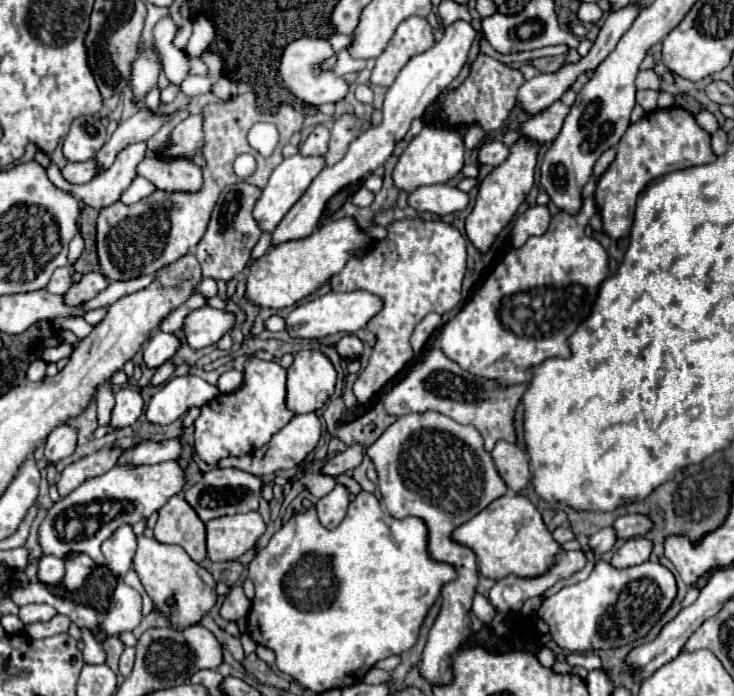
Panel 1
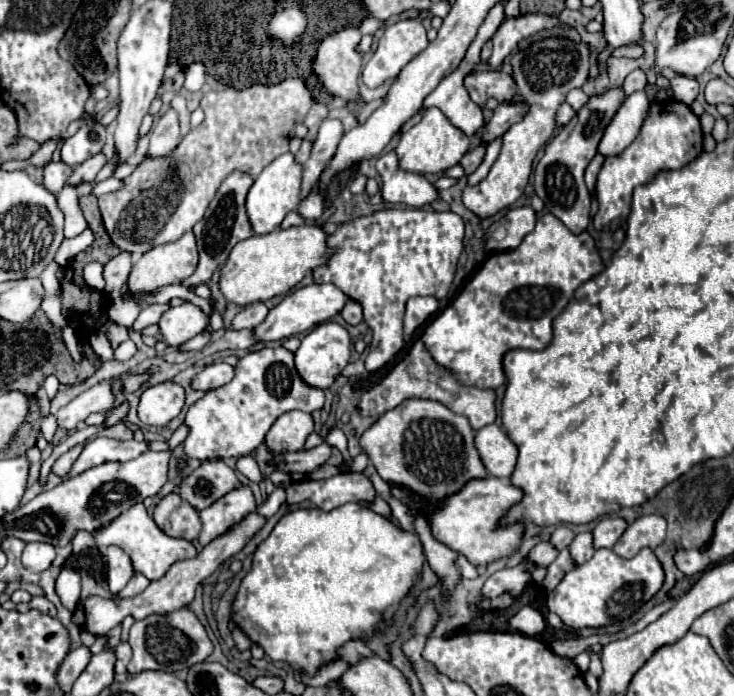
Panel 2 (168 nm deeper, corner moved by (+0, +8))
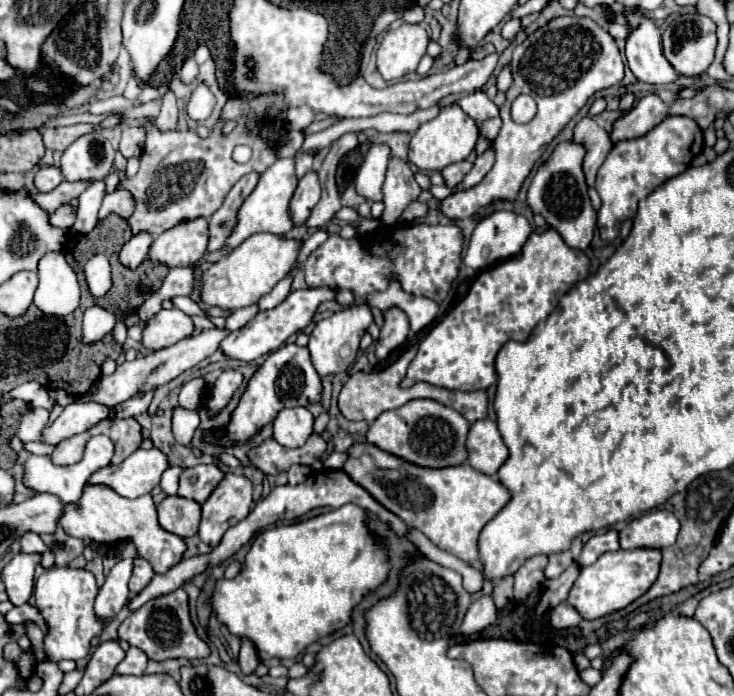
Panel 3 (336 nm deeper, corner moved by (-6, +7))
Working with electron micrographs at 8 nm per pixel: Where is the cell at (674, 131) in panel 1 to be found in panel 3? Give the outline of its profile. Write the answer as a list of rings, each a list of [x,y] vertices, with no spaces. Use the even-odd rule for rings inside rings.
[[[668,116],[648,134],[614,144],[596,178],[596,190],[602,198],[602,208],[598,210],[596,226],[600,230],[602,240],[614,240],[620,234],[622,222],[636,214],[638,202],[644,196],[652,194],[660,184],[664,184],[664,180],[670,180],[672,176],[684,172],[690,166],[692,158],[702,152],[702,148],[702,130],[688,116]]]

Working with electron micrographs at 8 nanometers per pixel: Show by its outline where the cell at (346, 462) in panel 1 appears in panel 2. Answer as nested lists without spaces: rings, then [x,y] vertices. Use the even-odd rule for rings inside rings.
[[[326,441],[310,451],[274,455],[274,459],[280,463],[280,467],[288,473],[310,473],[310,471],[322,467],[330,457],[332,457],[332,447]]]

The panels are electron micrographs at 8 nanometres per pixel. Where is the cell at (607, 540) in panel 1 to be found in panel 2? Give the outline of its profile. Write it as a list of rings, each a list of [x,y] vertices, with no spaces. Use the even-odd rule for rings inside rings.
[[[588,531],[588,533],[580,533],[580,535],[576,535],[576,539],[572,541],[570,549],[572,549],[572,557],[574,557],[576,565],[582,565],[582,563],[586,563],[586,561],[588,561],[588,559],[594,555],[592,533]]]

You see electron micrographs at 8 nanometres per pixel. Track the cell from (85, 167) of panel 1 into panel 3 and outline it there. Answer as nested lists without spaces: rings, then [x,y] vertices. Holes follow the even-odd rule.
[[[54,166],[40,168],[34,176],[34,186],[38,192],[52,192],[62,180],[64,180],[64,176],[58,168],[54,168]]]

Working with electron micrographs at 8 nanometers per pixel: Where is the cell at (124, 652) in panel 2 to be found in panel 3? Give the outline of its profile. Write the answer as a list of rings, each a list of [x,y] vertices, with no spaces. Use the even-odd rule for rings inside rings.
[[[130,646],[130,650],[126,652],[126,658],[116,666],[116,674],[144,674],[148,664],[148,656],[144,656],[144,652],[136,646]]]

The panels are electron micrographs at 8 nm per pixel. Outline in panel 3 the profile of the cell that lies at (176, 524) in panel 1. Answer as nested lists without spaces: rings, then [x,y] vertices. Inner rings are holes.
[[[168,496],[158,506],[158,520],[166,532],[180,538],[194,536],[200,522],[200,504],[180,496]]]

